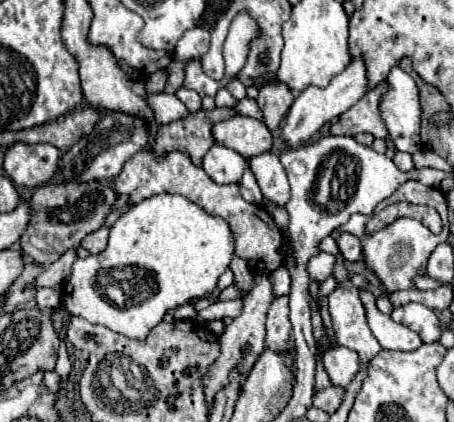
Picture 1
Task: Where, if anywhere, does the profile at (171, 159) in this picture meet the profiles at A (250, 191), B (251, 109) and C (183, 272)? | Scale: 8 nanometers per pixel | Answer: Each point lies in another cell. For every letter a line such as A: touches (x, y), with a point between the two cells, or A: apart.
A: touches (246, 199)
B: apart
C: touches (197, 205)

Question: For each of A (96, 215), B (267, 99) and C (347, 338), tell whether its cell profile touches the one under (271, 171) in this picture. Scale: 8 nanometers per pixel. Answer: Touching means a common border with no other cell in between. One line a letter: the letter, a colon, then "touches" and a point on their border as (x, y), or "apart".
A: apart
B: apart
C: apart

